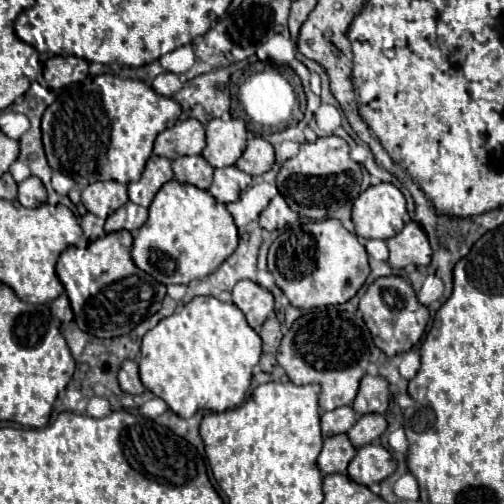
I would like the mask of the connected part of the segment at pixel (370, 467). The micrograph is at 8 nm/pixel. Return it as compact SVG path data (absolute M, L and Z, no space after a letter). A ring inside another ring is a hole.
M380 444L362 446L354 460L348 464L348 476L362 486L382 482L394 470L396 470L394 456Z

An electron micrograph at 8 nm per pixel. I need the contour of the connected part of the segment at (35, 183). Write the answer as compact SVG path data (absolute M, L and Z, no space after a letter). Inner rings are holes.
M30 176L18 184L18 202L26 208L38 208L46 202L46 188L40 178Z

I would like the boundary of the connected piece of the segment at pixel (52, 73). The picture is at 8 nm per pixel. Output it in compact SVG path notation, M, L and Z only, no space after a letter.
M52 56L44 62L46 86L56 90L72 82L82 82L88 76L88 62L74 56Z

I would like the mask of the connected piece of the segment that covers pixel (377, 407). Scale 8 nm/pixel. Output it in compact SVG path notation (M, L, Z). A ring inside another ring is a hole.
M366 374L360 380L360 390L352 408L358 414L384 414L388 408L388 382L382 376Z

